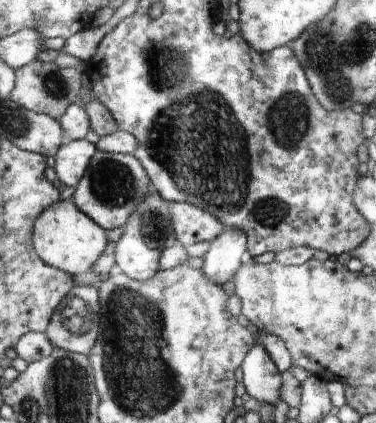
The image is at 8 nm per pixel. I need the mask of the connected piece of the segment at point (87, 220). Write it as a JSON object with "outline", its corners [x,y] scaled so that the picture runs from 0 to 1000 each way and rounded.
{"outline":[[[186,468],[162,473],[160,487],[138,487],[138,496],[117,496],[117,515],[93,525],[90,579],[96,591],[106,591],[104,608],[117,610],[117,619],[128,619],[136,631],[170,638],[191,652],[237,643],[277,596],[282,577],[287,558],[274,537],[202,489]]]}

